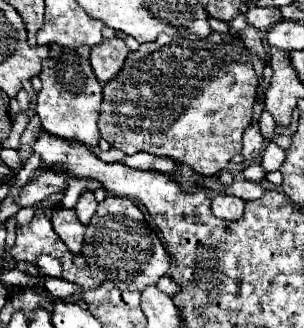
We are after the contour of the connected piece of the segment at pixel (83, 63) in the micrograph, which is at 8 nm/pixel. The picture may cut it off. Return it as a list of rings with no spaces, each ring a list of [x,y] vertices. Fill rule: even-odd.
[[[62,48],[58,58],[46,58],[40,72],[42,92],[38,94],[36,112],[42,120],[42,128],[64,140],[80,140],[86,146],[98,146],[98,108],[102,104],[102,84],[96,80],[92,66],[86,58],[78,56],[74,48]]]

